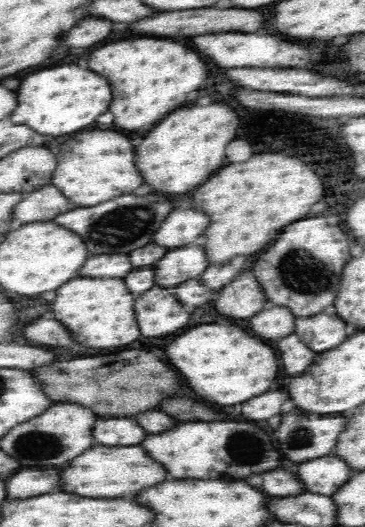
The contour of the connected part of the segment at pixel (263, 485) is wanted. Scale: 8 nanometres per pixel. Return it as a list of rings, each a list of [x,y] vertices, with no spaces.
[[[276,469],[276,471],[266,471],[260,475],[250,475],[246,479],[246,483],[270,493],[272,497],[274,495],[302,495],[302,493],[306,493],[300,489],[301,485],[294,485],[294,475],[290,471]]]

